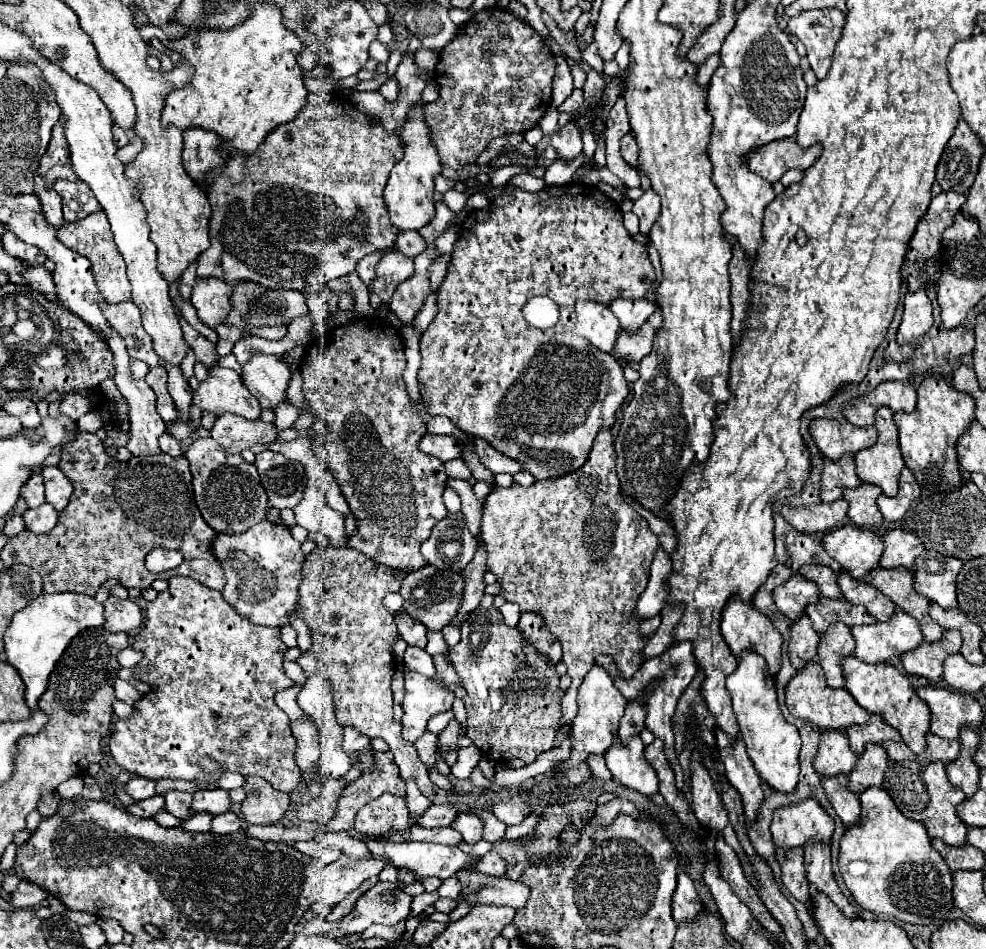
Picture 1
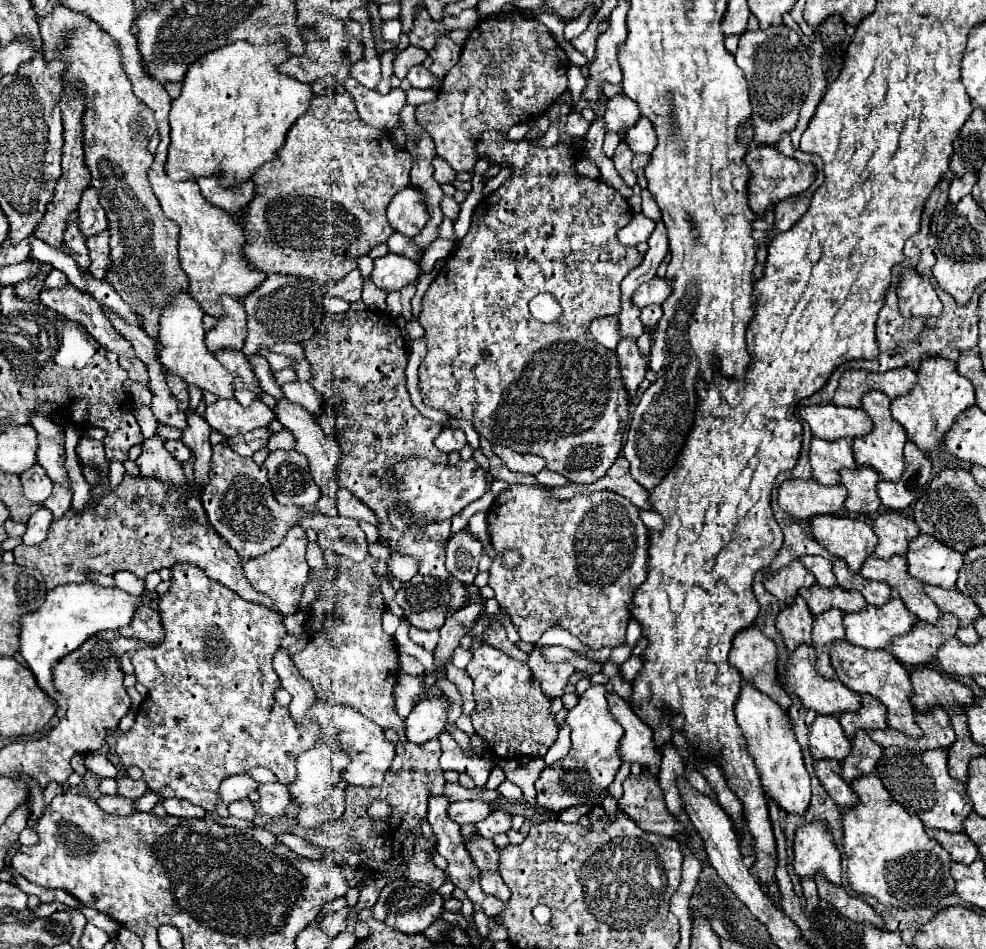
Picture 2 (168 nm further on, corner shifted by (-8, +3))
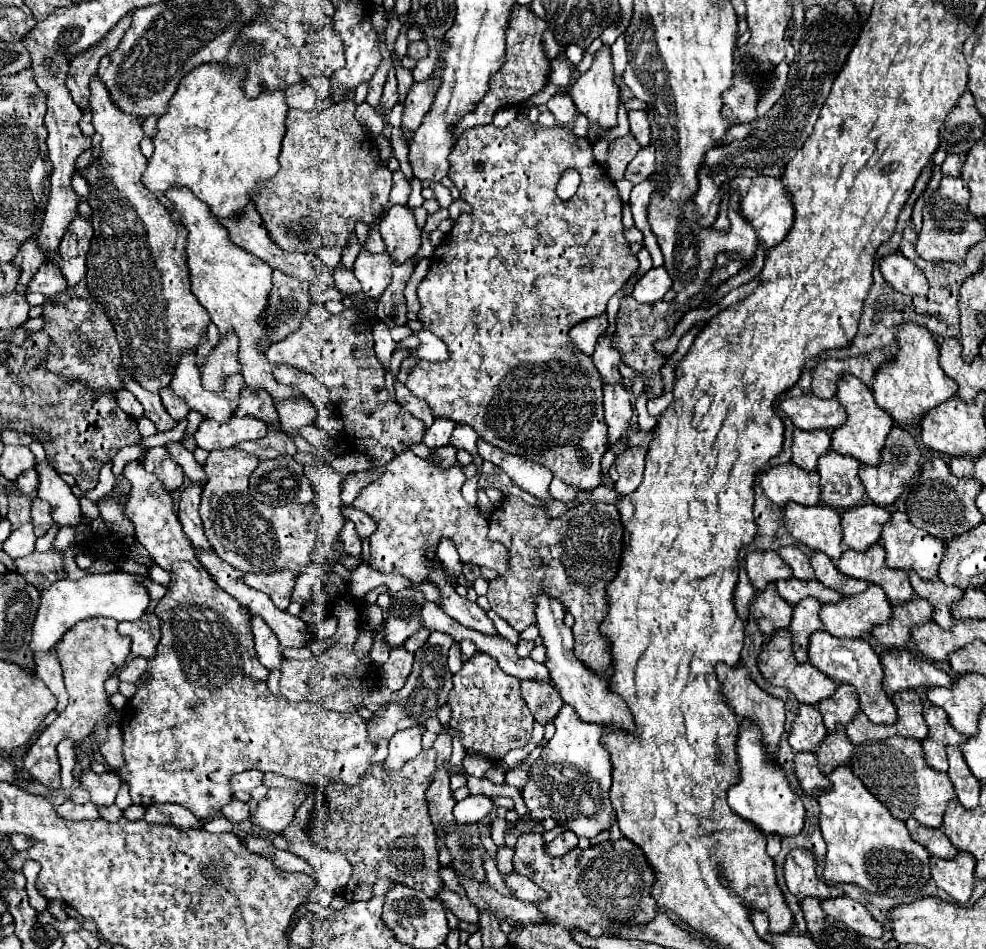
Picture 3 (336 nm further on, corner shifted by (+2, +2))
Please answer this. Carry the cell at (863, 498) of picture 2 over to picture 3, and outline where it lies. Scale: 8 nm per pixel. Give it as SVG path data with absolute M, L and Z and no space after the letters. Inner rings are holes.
M827 451L821 455L817 471L821 475L821 503L833 509L851 509L861 505L865 489L857 475L857 459L837 451Z

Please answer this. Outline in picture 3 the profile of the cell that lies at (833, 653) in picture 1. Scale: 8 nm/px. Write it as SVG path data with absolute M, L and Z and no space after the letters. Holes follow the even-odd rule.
M805 597L797 605L793 605L793 617L791 617L789 631L793 637L793 655L799 663L807 661L809 635L821 629L821 619L817 615L819 607L821 603L813 597Z

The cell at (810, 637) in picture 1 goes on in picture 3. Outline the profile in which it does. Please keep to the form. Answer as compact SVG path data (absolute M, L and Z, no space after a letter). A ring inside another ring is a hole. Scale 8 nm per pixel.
M769 583L753 597L753 601L749 603L749 613L757 621L759 629L769 637L773 631L789 627L793 607L777 595L775 583Z

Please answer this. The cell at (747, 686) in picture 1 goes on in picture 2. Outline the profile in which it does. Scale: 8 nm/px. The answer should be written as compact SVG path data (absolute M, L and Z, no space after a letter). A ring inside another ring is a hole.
M745 682L735 702L735 716L745 734L747 750L755 760L755 768L759 772L765 794L773 798L785 812L803 814L811 800L811 780L805 770L801 746L795 738L795 730L787 712L767 694Z

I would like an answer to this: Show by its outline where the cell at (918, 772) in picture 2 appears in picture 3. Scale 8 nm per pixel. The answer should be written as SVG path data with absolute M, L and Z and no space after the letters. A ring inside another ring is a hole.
M889 737L883 741L865 741L855 747L849 767L863 781L863 785L891 811L895 819L917 819L925 827L939 827L945 805L955 799L955 789L947 773L925 765L921 743L917 739Z

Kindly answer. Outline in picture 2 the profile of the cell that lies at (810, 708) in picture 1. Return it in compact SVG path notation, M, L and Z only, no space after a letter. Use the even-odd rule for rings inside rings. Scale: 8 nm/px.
M801 646L791 654L789 666L787 666L787 690L793 692L803 706L809 710L815 710L817 714L825 716L841 716L845 712L855 712L861 706L861 696L851 692L841 680L827 680L817 674L815 670L815 648L813 646Z

